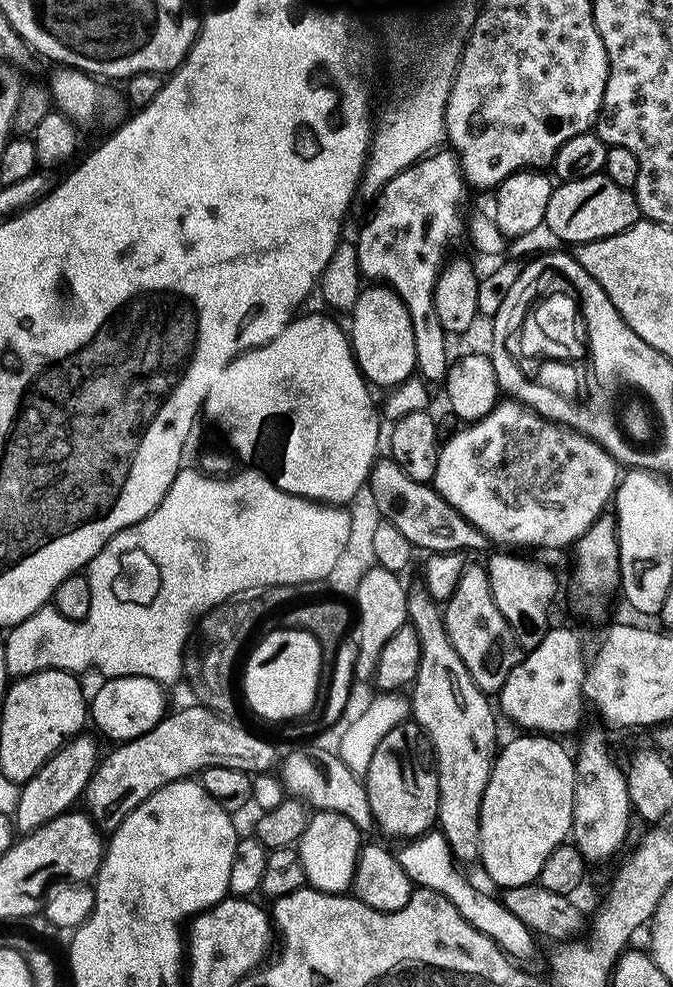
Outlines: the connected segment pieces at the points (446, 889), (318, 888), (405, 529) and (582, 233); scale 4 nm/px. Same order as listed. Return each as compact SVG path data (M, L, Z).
M433 830L417 840L405 843L401 847L403 849L397 851L399 864L406 870L415 887L445 897L466 922L470 922L480 933L490 937L508 956L516 958L519 957L518 954L532 953L536 940L533 932L505 908L498 898L494 899L480 892L458 870L449 844L449 837L440 830Z
M315 813L306 834L296 844L303 870L306 871L307 885L316 892L347 895L355 885L357 862L364 849L361 833L361 827L340 813Z
M391 457L377 459L368 487L374 494L382 518L397 526L415 549L422 548L430 554L466 551L472 535L469 523L437 494L435 487L418 483L412 476L405 474Z
M601 174L594 178L582 178L561 183L552 193L544 222L547 231L552 231L562 243L579 246L621 236L626 230L639 224L641 219L640 207L635 195L629 189L618 186L618 182L614 182L607 174Z

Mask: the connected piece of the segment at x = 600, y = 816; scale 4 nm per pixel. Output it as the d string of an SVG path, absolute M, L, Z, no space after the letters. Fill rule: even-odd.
M592 732L580 744L576 761L576 789L574 790L574 818L572 836L574 846L585 861L608 860L628 840L628 827L634 821L634 809L628 789L625 769L616 765L608 740L600 732Z

